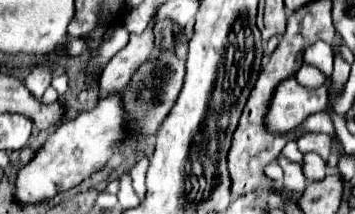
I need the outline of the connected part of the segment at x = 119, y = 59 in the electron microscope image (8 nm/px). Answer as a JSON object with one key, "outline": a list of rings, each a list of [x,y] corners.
{"outline":[[[151,18],[143,34],[131,34],[129,44],[113,56],[113,60],[107,64],[107,68],[101,74],[101,80],[99,80],[101,88],[99,88],[97,102],[107,98],[109,94],[115,94],[117,90],[123,90],[131,80],[131,74],[153,52],[153,46],[155,46],[153,28],[155,28],[155,20]]]}

